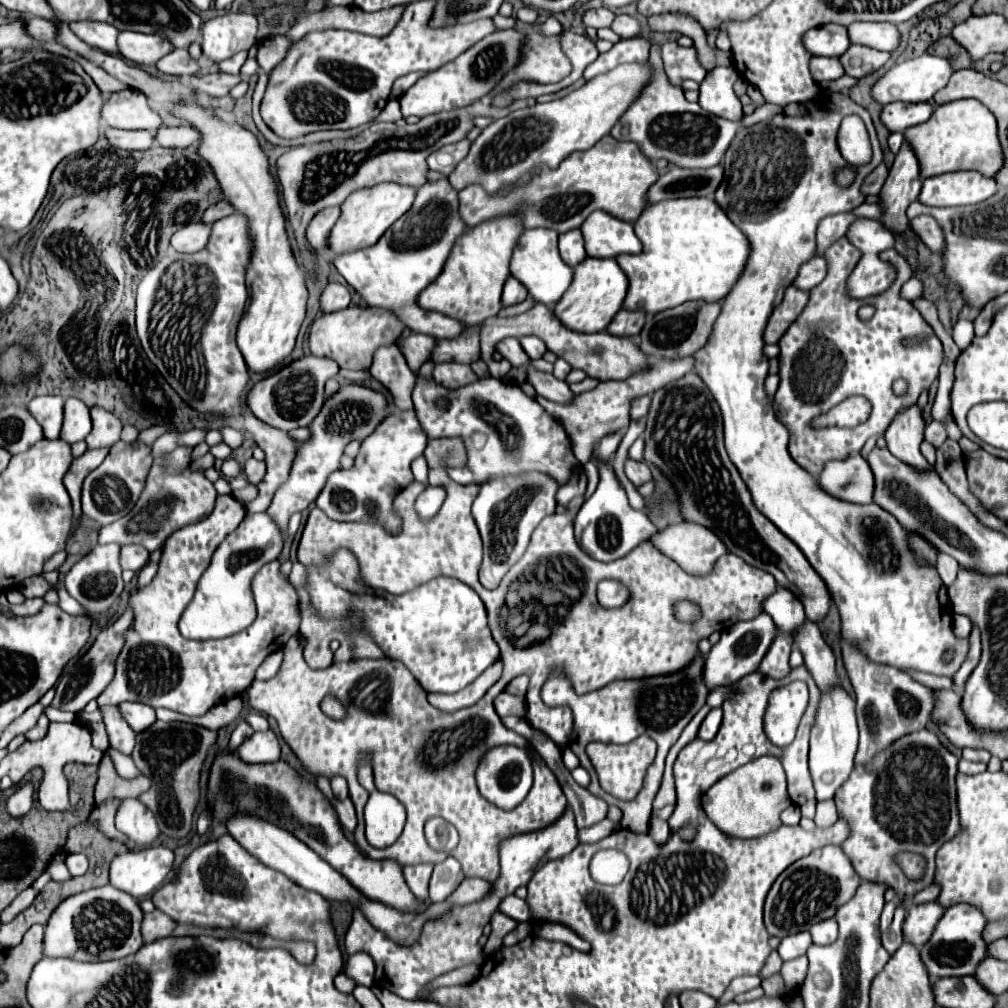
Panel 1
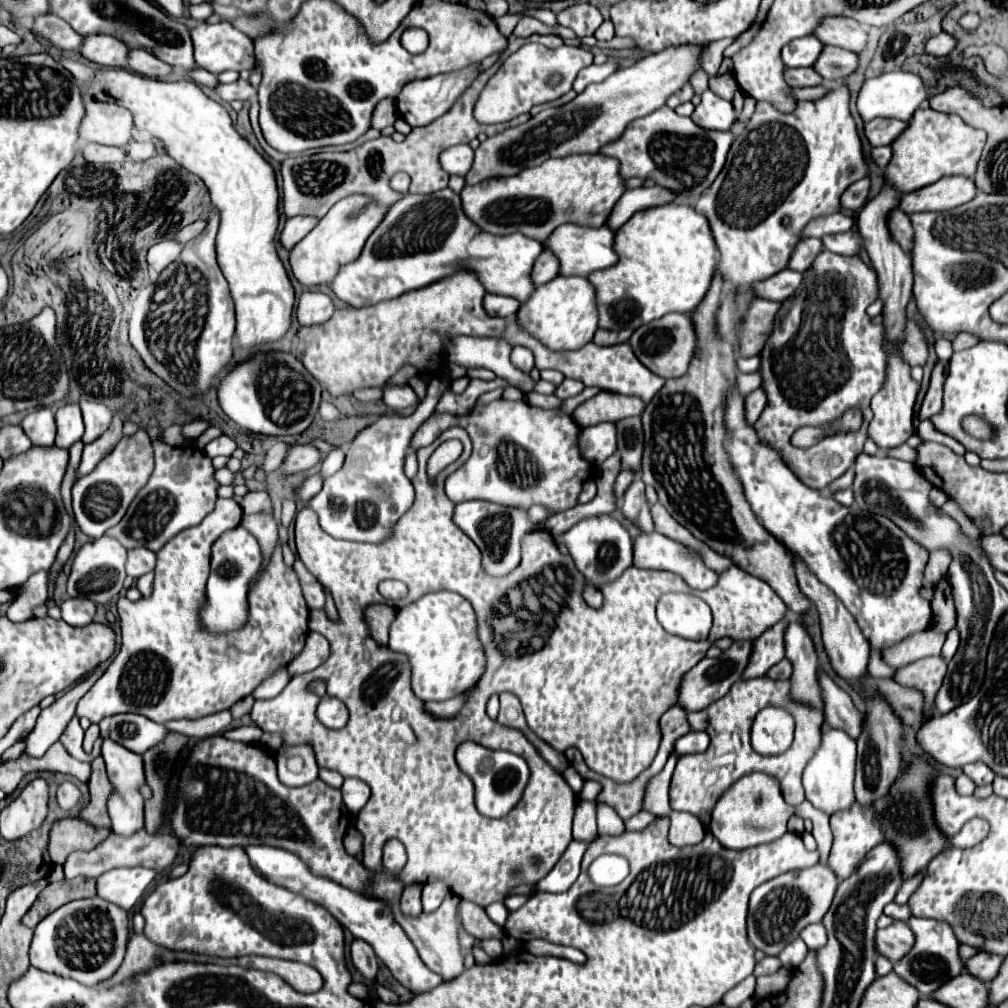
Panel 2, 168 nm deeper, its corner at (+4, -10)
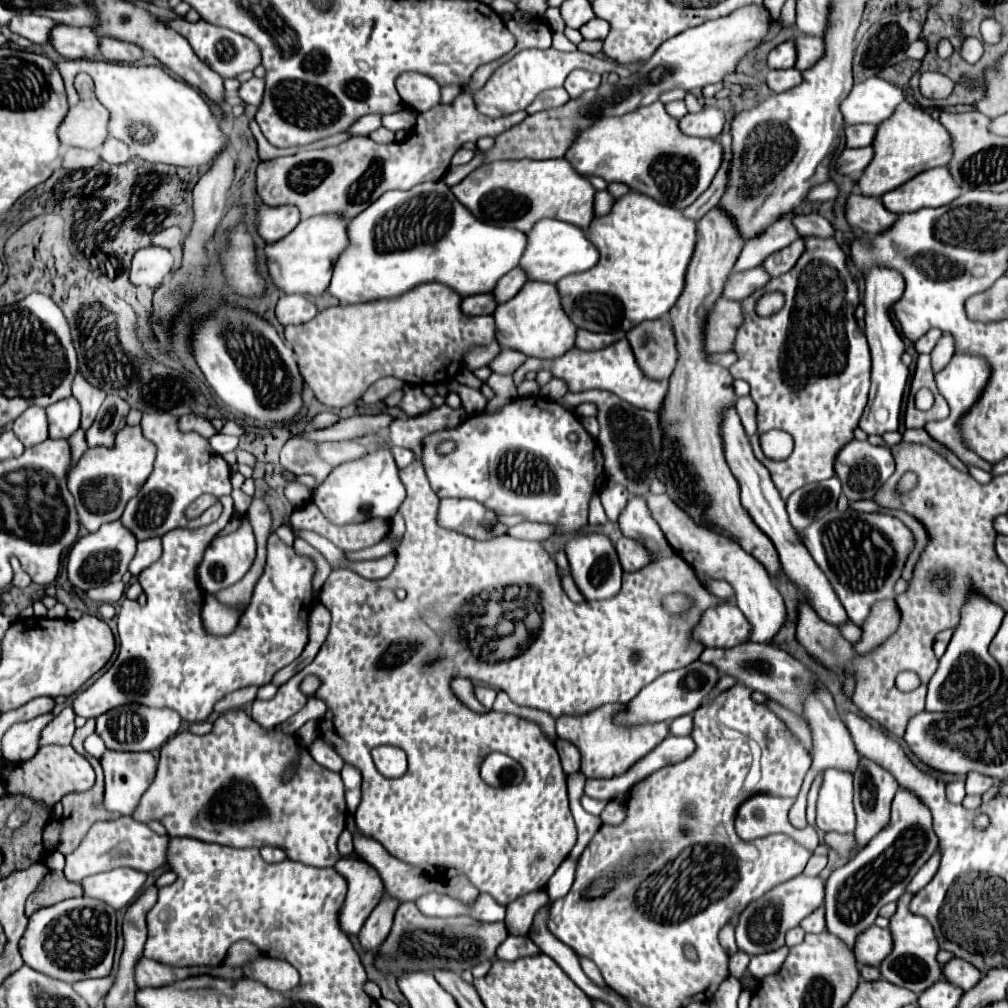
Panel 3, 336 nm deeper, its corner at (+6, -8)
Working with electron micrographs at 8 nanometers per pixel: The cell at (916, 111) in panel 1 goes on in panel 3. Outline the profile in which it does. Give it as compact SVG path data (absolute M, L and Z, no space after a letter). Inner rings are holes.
M856 124L856 126L844 126L846 136L846 148L862 148L870 146L876 134L874 124Z

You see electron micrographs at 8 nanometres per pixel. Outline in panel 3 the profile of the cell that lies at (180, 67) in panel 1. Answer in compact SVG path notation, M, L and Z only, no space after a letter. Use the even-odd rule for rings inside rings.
M98 36L100 44L100 54L104 60L110 62L136 62L138 58L142 58L142 50L138 46L134 46L132 42L116 42L114 38L102 38Z

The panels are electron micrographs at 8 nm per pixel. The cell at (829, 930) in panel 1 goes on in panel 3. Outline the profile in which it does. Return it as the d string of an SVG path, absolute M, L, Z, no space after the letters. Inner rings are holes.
M820 906L818 910L814 910L814 914L810 914L810 916L806 916L804 920L802 920L802 924L800 924L806 932L814 932L814 934L818 934L818 932L822 932L822 930L826 930L826 920L824 920L824 906Z

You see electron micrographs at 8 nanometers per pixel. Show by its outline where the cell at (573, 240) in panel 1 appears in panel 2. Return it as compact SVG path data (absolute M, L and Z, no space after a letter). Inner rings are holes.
M544 250L538 260L536 260L536 266L532 270L532 280L536 280L534 284L540 286L540 284L546 284L548 280L554 280L556 276L560 274L560 260L554 256L552 250Z

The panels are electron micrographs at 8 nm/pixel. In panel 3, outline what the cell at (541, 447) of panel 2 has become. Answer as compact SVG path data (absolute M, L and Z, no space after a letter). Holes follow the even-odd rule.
M540 396L516 398L502 410L494 414L476 414L470 416L454 430L442 430L424 438L422 464L430 480L432 490L440 498L472 498L494 510L496 514L520 514L528 522L542 522L554 526L554 534L574 534L580 528L588 526L588 506L594 496L600 494L606 484L602 452L596 460L596 440L586 434L584 426L574 414L564 410L558 402L546 400ZM576 432L578 442L570 442L568 434ZM452 440L456 444L454 452L446 458L440 458L436 448L440 442Z

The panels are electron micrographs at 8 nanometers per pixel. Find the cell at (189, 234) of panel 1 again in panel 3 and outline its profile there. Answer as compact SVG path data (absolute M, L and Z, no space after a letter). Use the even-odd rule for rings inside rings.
M146 246L138 250L132 258L130 268L130 282L134 286L150 286L158 288L164 280L164 276L172 270L174 258L166 248L158 246Z

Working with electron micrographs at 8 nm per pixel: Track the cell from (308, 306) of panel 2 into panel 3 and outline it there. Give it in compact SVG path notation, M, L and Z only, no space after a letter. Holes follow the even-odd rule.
M282 294L276 304L276 318L282 326L288 324L304 324L318 314L314 302L310 302L302 294Z

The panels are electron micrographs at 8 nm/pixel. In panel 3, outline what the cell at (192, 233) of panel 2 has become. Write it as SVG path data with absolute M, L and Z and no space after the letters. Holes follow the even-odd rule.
M180 228L162 230L162 232L158 232L158 234L152 238L152 244L154 244L154 246L162 246L162 248L168 248L168 250L178 248L180 242L182 242L182 232L180 232Z

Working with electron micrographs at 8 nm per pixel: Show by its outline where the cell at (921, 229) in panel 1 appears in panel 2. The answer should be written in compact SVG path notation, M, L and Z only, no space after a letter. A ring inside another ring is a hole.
M894 210L890 214L890 220L888 220L888 226L890 226L890 232L894 236L894 240L902 246L904 252L910 252L914 248L914 228L912 228L912 222L908 218L908 214Z

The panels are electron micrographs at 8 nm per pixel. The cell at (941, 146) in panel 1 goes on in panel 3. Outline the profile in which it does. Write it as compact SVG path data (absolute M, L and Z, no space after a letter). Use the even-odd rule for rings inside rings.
M900 102L898 110L894 110L886 122L878 124L878 136L874 136L872 148L874 158L856 182L864 196L882 196L928 168L948 166L952 156L950 134L944 130L944 126L922 108L908 102Z

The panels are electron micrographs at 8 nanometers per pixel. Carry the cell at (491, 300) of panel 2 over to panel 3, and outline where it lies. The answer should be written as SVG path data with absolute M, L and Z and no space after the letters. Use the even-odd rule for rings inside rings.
M476 294L462 298L462 312L466 316L480 316L480 314L492 314L496 308L496 302L490 294Z

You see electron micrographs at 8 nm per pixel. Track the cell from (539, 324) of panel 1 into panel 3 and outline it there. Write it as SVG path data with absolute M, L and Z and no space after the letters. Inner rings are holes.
M626 338L602 348L602 350L594 350L594 352L584 352L578 348L568 350L562 358L554 358L554 360L540 360L540 358L528 358L516 372L514 372L514 382L520 384L524 380L526 372L538 372L538 370L550 370L550 374L554 378L560 378L568 384L570 392L584 392L584 390L608 390L614 392L616 396L620 396L622 400L630 402L632 406L638 406L642 410L654 410L658 412L662 408L662 398L666 398L666 390L668 390L668 380L648 380L632 354L632 348L628 344Z

